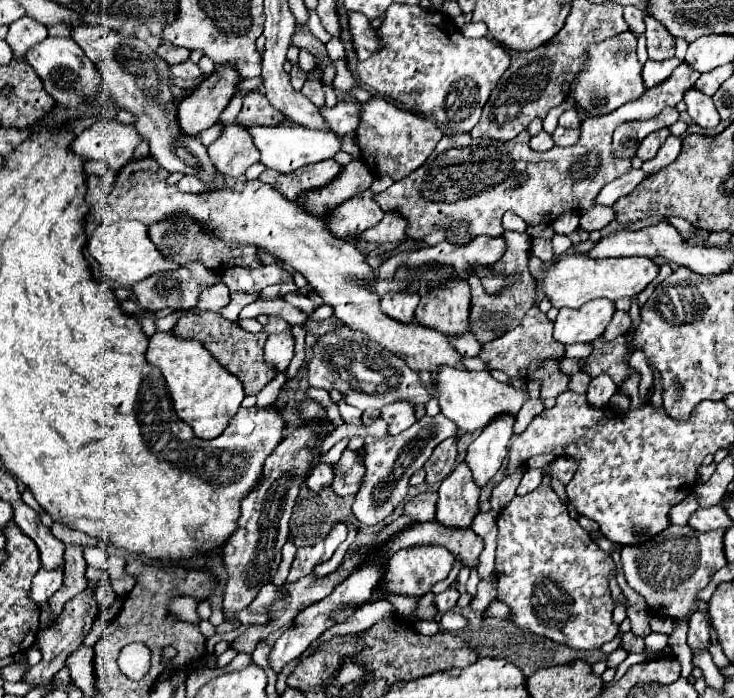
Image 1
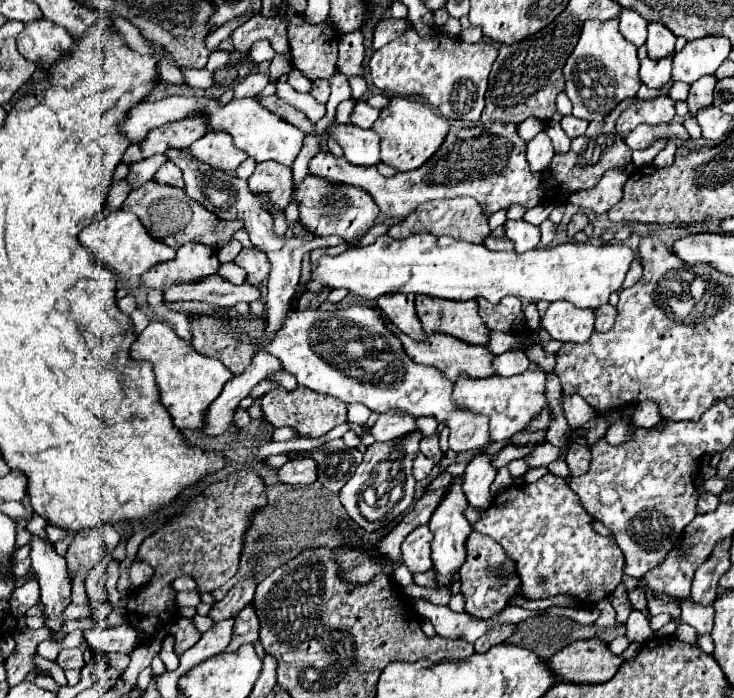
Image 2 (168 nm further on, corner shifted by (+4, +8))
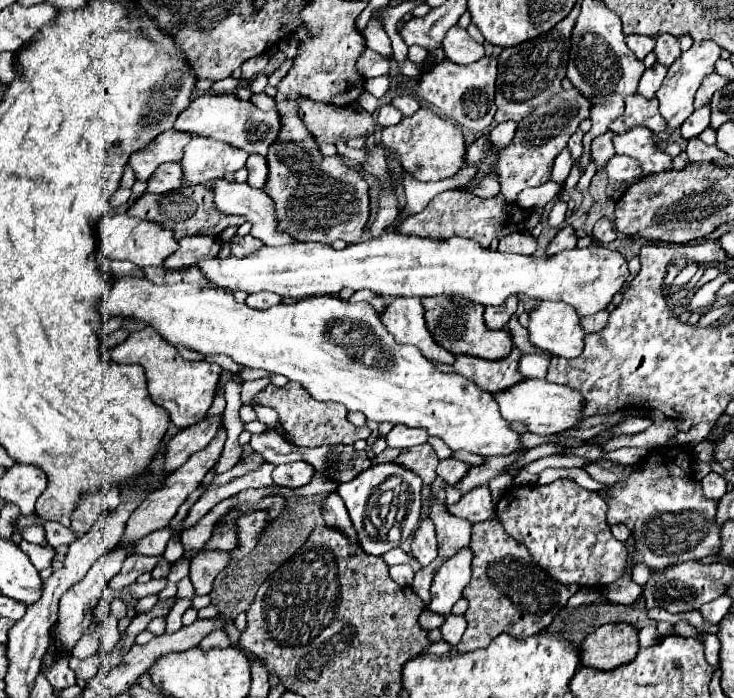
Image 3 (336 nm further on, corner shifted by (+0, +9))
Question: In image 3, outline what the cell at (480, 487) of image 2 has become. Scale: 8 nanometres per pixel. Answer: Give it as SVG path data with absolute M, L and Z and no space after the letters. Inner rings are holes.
M478 486L474 490L466 492L456 504L448 506L448 512L456 518L468 520L470 524L484 522L486 518L490 518L494 514L494 504L492 504L490 490L486 486Z

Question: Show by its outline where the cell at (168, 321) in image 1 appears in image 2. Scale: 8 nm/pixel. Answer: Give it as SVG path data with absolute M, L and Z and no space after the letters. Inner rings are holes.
M234 262L221 264L217 274L233 283L245 282L245 271L238 267Z

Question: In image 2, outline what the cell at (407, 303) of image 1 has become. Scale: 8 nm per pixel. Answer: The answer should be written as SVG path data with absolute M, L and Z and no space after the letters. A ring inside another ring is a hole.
M384 295L378 301L378 307L386 313L386 317L406 335L414 339L424 339L426 333L422 331L422 325L418 321L418 315L414 311L414 297L408 295Z

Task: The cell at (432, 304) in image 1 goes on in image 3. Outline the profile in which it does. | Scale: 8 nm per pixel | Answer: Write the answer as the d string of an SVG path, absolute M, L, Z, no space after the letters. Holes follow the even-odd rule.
M422 298L422 306L424 306L426 326L434 342L438 342L438 346L442 346L454 356L466 354L466 356L476 356L484 360L502 360L510 354L514 346L508 330L504 328L490 330L484 324L484 318L482 318L484 306L478 302L466 302L464 298Z

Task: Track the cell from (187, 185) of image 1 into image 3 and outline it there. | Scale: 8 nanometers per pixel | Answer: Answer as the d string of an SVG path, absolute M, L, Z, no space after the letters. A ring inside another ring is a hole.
M168 162L168 164L158 166L158 170L146 180L146 184L148 184L146 192L152 192L152 194L164 194L170 190L178 190L182 184L180 164Z

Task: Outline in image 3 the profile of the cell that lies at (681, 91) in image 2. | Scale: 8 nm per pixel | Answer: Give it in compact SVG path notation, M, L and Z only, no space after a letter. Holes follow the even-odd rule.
M656 62L652 68L648 68L648 70L642 74L638 94L644 96L644 98L654 98L654 94L658 92L664 76L666 76L666 66L662 66L662 64Z

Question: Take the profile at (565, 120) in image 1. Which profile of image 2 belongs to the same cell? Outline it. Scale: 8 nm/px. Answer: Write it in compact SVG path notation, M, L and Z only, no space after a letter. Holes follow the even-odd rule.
M564 115L564 117L562 117L562 121L560 121L560 125L562 125L562 129L566 131L566 135L568 135L568 137L584 135L584 131L586 131L586 127L588 127L588 123L586 123L586 121L582 121L582 119L574 117L574 115Z

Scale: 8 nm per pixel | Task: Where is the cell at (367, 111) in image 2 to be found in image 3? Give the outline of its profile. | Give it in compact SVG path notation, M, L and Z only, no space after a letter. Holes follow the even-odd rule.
M386 104L386 106L382 106L380 110L378 110L378 124L380 126L394 126L394 124L398 124L400 120L402 120L404 116L402 116L402 112L398 112L392 104Z

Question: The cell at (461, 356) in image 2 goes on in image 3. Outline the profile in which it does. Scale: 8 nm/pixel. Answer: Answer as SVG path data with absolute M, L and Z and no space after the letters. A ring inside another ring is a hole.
M514 348L512 354L508 354L508 358L498 360L498 362L486 362L482 358L470 358L470 356L456 356L454 366L444 366L444 364L436 364L436 366L442 372L462 374L464 378L474 380L484 390L498 394L498 392L504 392L510 386L518 384L520 380L524 380L524 376L518 372L520 356L522 356L522 352L518 348Z

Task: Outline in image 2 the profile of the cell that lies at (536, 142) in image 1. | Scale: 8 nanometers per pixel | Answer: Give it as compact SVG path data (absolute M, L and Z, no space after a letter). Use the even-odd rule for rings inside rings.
M540 131L532 141L528 141L528 163L534 173L542 171L546 163L550 163L552 155L554 155L554 149L544 131Z

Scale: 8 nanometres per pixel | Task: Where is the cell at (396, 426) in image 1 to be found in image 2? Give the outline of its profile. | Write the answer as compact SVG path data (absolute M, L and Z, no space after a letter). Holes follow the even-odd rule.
M386 411L386 415L380 415L378 421L374 423L372 437L376 441L394 441L414 429L416 423L412 415L398 415L398 411Z

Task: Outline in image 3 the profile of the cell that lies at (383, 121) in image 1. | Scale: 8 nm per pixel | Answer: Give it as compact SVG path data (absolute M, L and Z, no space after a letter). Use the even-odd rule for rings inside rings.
M422 106L414 116L406 116L400 124L384 128L382 144L396 154L406 172L422 182L438 182L450 178L464 166L466 140L462 130L454 122L436 116L434 110L426 106Z

